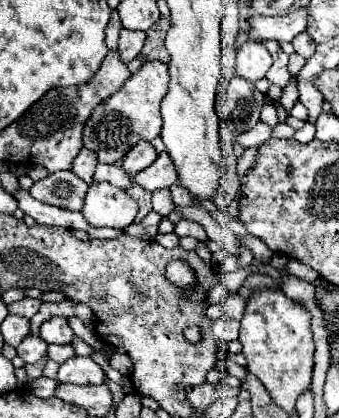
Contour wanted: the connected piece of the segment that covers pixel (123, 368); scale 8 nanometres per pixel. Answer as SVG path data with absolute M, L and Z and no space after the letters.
M115 353L110 359L110 365L122 375L130 375L133 372L133 363L126 354Z

